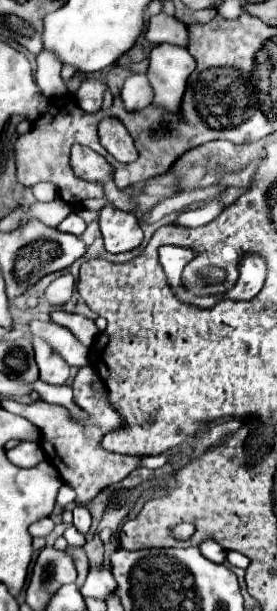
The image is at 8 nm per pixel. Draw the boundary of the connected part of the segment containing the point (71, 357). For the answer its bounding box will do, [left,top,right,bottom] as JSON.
[30,321,90,367]

